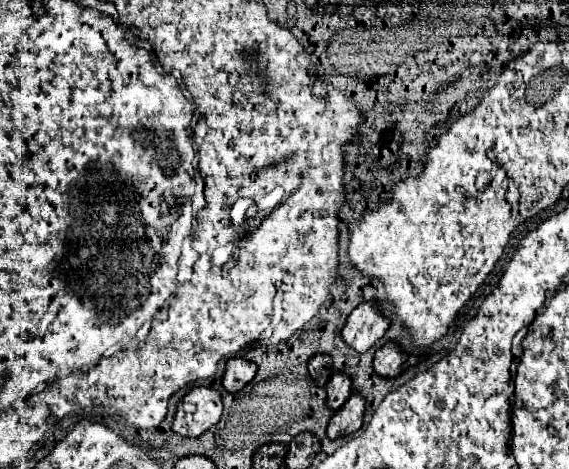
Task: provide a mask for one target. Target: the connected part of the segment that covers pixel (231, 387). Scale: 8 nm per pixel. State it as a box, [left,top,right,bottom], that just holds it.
[222,357,256,393]

